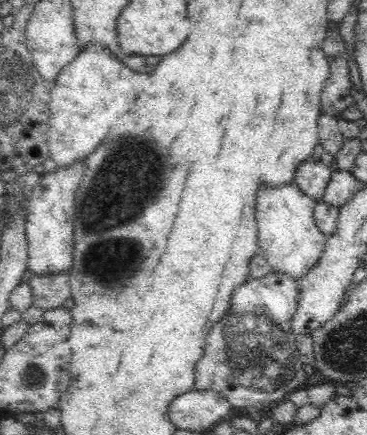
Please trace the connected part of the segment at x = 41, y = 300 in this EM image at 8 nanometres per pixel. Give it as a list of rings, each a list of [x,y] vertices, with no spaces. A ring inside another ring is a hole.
[[[69,272],[32,275],[28,281],[32,292],[32,305],[44,312],[60,308],[72,295],[69,284]]]

